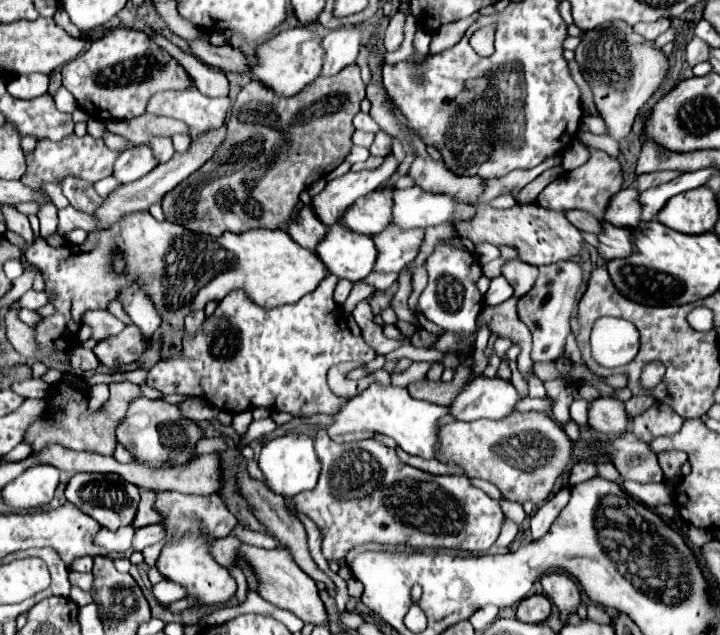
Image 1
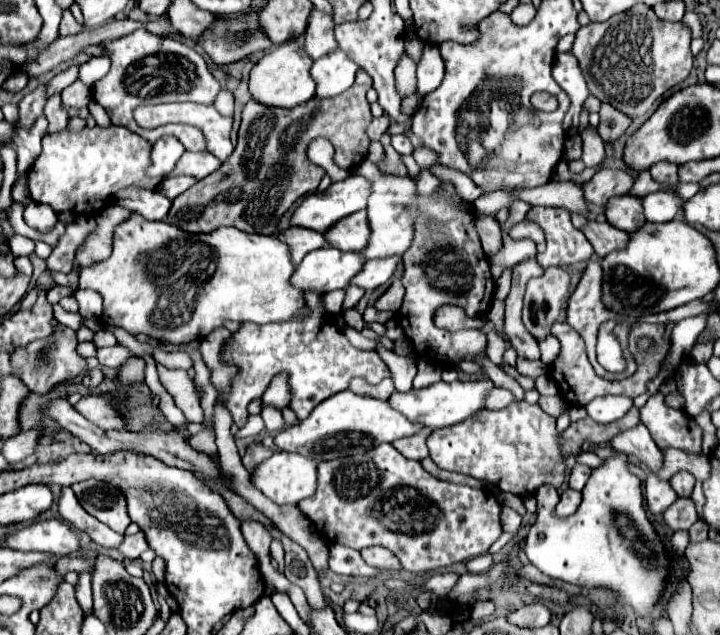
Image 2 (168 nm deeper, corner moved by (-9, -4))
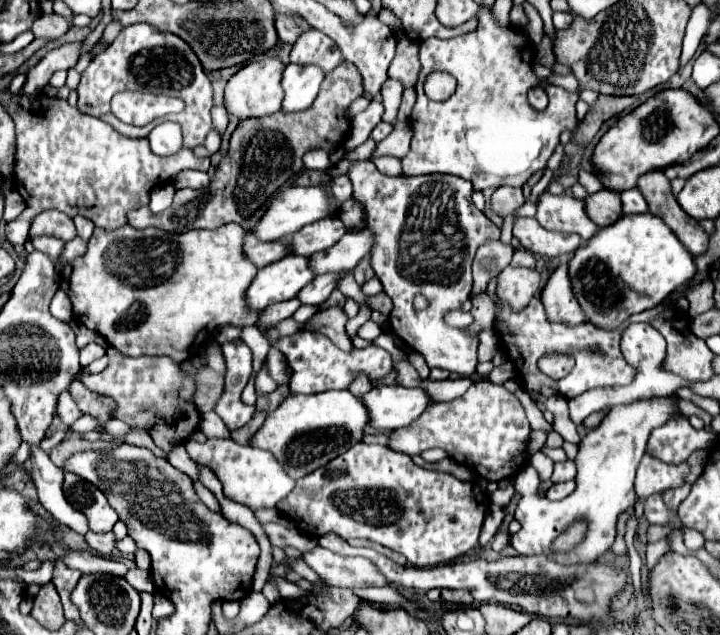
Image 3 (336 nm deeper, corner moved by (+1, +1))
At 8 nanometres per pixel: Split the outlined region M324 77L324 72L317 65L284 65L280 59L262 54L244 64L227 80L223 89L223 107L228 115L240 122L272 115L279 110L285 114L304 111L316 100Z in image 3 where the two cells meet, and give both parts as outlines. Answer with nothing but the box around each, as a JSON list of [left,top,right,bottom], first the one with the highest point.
[[223,54,284,121],[281,64,325,113]]

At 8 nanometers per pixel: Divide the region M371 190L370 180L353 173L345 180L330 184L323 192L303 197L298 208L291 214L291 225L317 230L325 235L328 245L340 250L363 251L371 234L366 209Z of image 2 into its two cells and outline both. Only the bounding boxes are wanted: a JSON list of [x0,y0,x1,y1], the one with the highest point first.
[[291,173,371,235],[325,209,371,251]]

